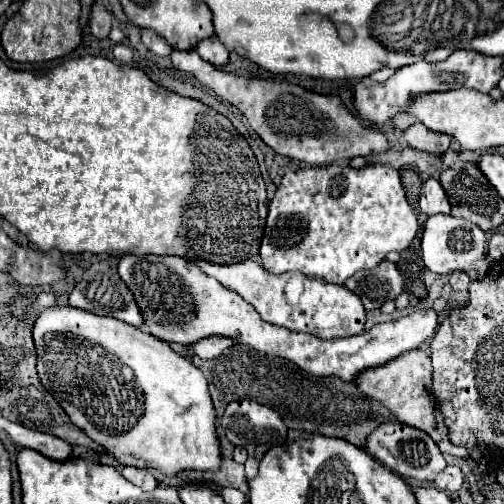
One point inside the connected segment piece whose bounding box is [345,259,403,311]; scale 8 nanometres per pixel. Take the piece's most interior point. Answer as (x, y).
(374, 286)

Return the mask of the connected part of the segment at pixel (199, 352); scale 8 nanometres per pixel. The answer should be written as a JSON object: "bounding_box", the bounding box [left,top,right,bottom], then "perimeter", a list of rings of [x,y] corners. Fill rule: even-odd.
{"bounding_box":[193,337,233,359],"perimeter":[[[205,337],[193,345],[193,351],[201,359],[213,359],[213,357],[221,355],[231,345],[233,345],[233,341],[227,337]]]}

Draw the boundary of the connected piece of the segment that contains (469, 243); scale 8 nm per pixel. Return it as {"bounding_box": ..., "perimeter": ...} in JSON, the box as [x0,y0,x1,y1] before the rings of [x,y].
{"bounding_box":[421,213,493,279],"perimeter":[[[439,213],[425,221],[423,239],[421,239],[423,261],[437,275],[451,273],[451,271],[465,271],[471,279],[483,279],[493,265],[493,259],[485,253],[485,243],[487,237],[477,225],[453,215]]]}

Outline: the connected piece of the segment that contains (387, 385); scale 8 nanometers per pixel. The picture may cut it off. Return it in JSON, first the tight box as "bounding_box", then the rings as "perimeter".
{"bounding_box":[357,349,471,457],"perimeter":[[[413,349],[409,353],[403,353],[401,357],[393,359],[391,363],[387,365],[381,365],[381,367],[375,367],[375,369],[367,369],[361,373],[361,377],[357,377],[357,385],[359,389],[369,395],[369,397],[375,397],[379,401],[383,401],[387,405],[387,409],[391,409],[399,421],[415,427],[415,429],[421,429],[425,431],[429,437],[433,437],[433,441],[437,443],[437,447],[447,453],[447,455],[453,455],[453,457],[471,457],[471,451],[465,449],[465,447],[457,447],[449,441],[449,433],[447,433],[447,427],[443,423],[443,415],[441,411],[437,409],[437,401],[433,399],[431,395],[431,363],[423,363],[423,361],[431,361],[429,355],[421,349]]]}

